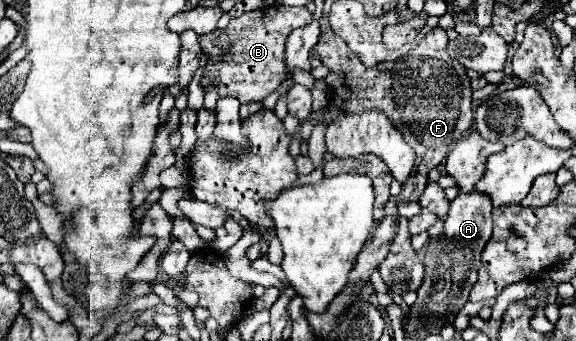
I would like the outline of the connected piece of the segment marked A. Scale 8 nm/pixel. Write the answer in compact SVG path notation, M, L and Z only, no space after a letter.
M459 188L459 196L451 202L449 214L445 218L445 230L439 250L439 236L431 238L425 250L425 280L417 290L417 302L411 306L413 320L429 318L429 316L455 316L477 280L477 268L481 262L481 252L487 246L493 234L493 220L491 220L491 198L483 196L483 192L463 192Z

